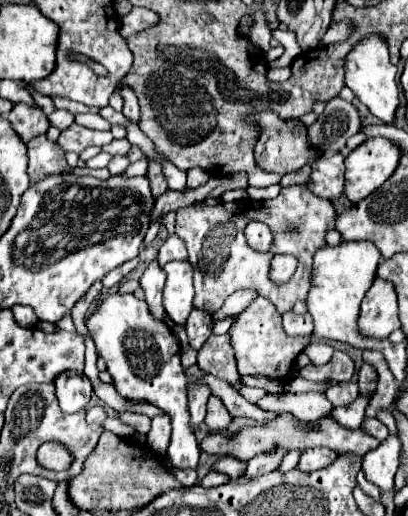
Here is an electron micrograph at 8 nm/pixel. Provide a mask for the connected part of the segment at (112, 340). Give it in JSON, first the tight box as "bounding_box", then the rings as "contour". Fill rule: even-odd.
{"bounding_box":[87,295,199,469],"contour":[[[109,295],[89,317],[87,327],[93,335],[93,341],[97,345],[97,353],[105,359],[107,371],[115,381],[115,387],[119,395],[125,399],[141,399],[151,403],[171,417],[171,439],[168,447],[168,456],[173,467],[189,467],[197,469],[199,463],[199,443],[194,430],[187,425],[189,423],[189,411],[187,411],[187,375],[181,367],[179,359],[179,341],[175,339],[173,331],[159,319],[155,319],[149,313],[149,307],[145,301],[139,301],[135,295]]]}

